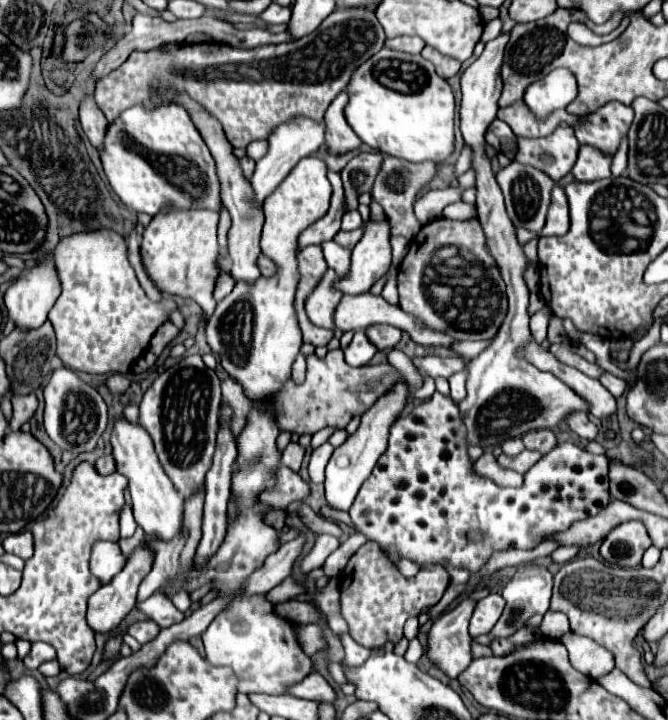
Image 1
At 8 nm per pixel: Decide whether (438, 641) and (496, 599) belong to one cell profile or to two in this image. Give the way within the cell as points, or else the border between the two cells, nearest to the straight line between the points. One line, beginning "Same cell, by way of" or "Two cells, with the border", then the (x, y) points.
Two cells, with the border (473, 640), (473, 637), (469, 635), (468, 627), (477, 602)

